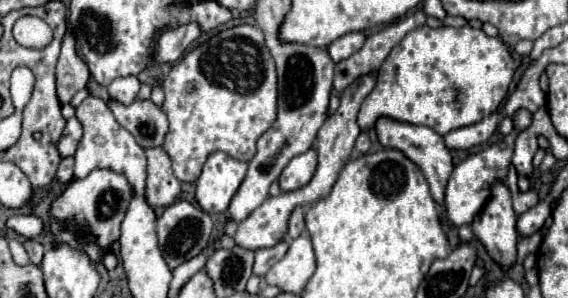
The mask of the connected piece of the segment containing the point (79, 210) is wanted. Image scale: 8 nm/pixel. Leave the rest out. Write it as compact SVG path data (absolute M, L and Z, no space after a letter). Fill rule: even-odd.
M94 169L86 179L74 179L70 183L70 187L52 203L50 231L54 233L56 241L64 241L72 247L84 249L88 253L88 257L98 263L98 261L102 261L110 243L120 237L120 223L124 219L124 213L128 211L130 201L132 201L132 189L128 185L128 179L122 173L116 173L110 169ZM68 219L74 219L78 225L86 225L90 229L90 233L96 235L96 243L94 245L78 243L74 233L68 231L64 225Z

